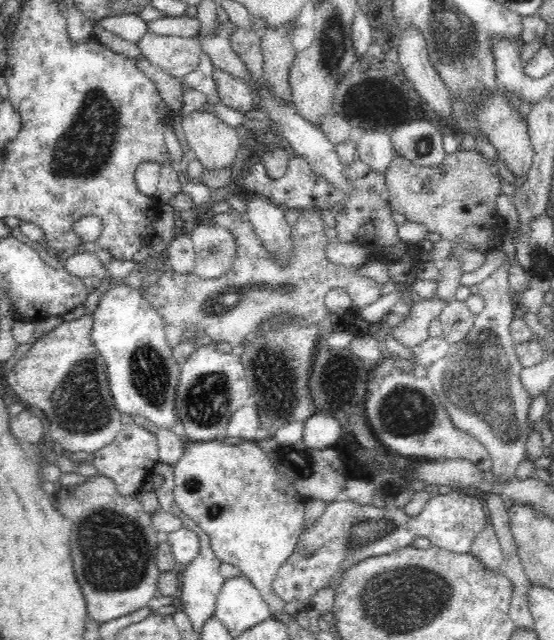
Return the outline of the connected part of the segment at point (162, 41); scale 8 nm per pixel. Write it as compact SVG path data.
M147 32L137 45L146 60L181 79L198 68L203 51L197 36L180 37Z

